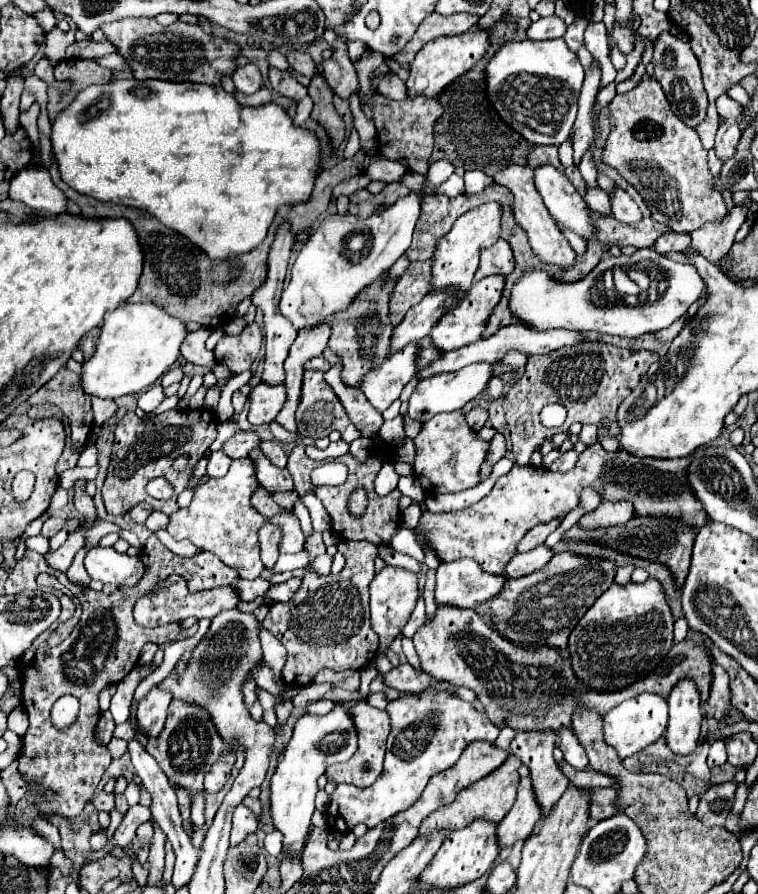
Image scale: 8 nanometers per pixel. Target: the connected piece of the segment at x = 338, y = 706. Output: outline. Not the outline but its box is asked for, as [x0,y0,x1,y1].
[270,701,358,857]

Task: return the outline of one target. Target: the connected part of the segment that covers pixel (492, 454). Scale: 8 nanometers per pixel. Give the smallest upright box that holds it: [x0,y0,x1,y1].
[482,433,506,471]

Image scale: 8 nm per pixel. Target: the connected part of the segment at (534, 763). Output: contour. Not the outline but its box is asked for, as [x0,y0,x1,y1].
[510,731,568,813]

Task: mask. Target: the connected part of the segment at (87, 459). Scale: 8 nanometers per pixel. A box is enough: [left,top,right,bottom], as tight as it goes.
[78,441,98,467]

